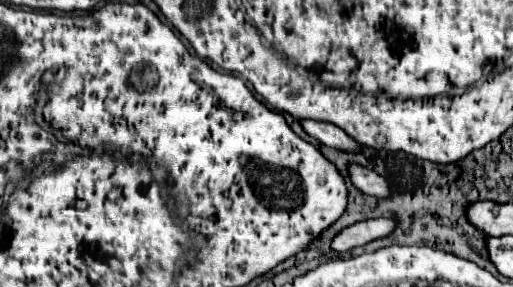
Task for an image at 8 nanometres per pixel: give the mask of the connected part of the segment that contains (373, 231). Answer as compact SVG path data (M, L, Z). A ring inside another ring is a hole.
M374 218L374 220L356 222L334 238L332 250L338 254L344 254L356 246L364 246L376 238L384 238L392 234L394 228L396 228L396 220L392 218Z

